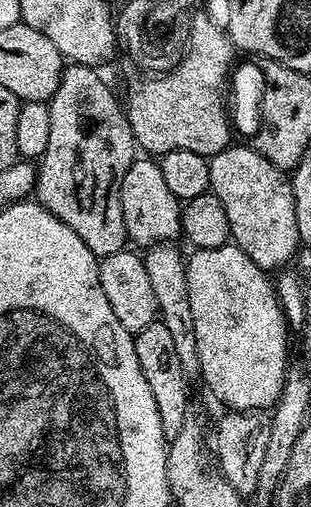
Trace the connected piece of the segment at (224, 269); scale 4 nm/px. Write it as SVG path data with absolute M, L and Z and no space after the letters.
M230 242L221 248L198 248L188 257L185 269L187 270L187 294L191 302L191 315L195 321L195 346L199 346L199 366L201 367L201 380L203 384L213 391L213 396L221 404L226 404L226 409L234 412L260 412L272 409L277 403L279 394L283 390L283 382L287 375L289 364L289 335L291 329L285 321L285 311L281 309L281 303L277 297L277 289L272 279L268 280L266 269L255 266L247 254L236 244Z

